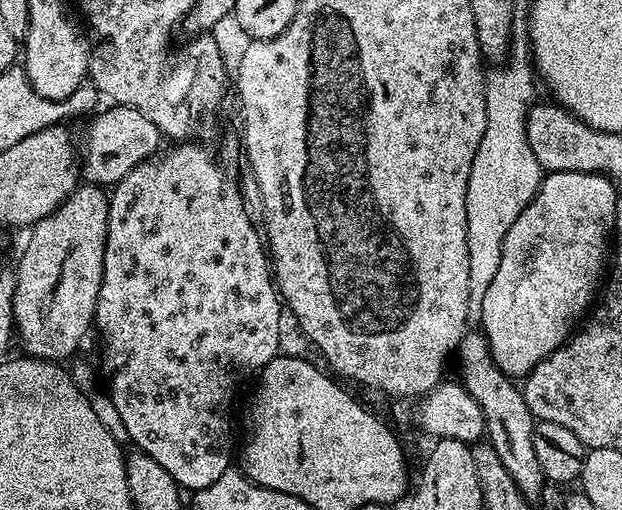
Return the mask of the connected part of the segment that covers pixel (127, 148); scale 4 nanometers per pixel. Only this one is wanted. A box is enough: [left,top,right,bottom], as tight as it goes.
[81,104,161,186]

